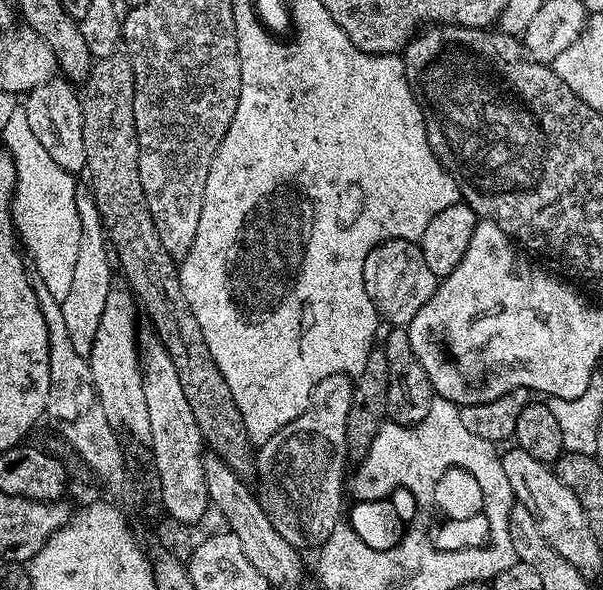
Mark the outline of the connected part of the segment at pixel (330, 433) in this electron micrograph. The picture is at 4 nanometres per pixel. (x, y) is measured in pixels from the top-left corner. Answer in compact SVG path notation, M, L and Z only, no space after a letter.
M334 374L333 376L329 376L325 380L321 380L321 384L317 384L317 388L311 393L311 403L303 409L301 416L297 416L289 424L285 424L285 428L281 428L272 438L258 447L253 478L254 481L259 481L259 486L257 485L259 503L261 504L263 511L269 516L273 528L277 528L277 532L281 532L281 536L285 536L285 540L289 540L289 544L293 544L297 548L304 548L303 546L315 546L314 548L322 547L323 543L329 540L329 536L333 531L341 525L339 513L343 510L345 475L348 473L347 465L349 465L347 456L347 417L349 416L349 404L352 400L352 379L345 374Z

